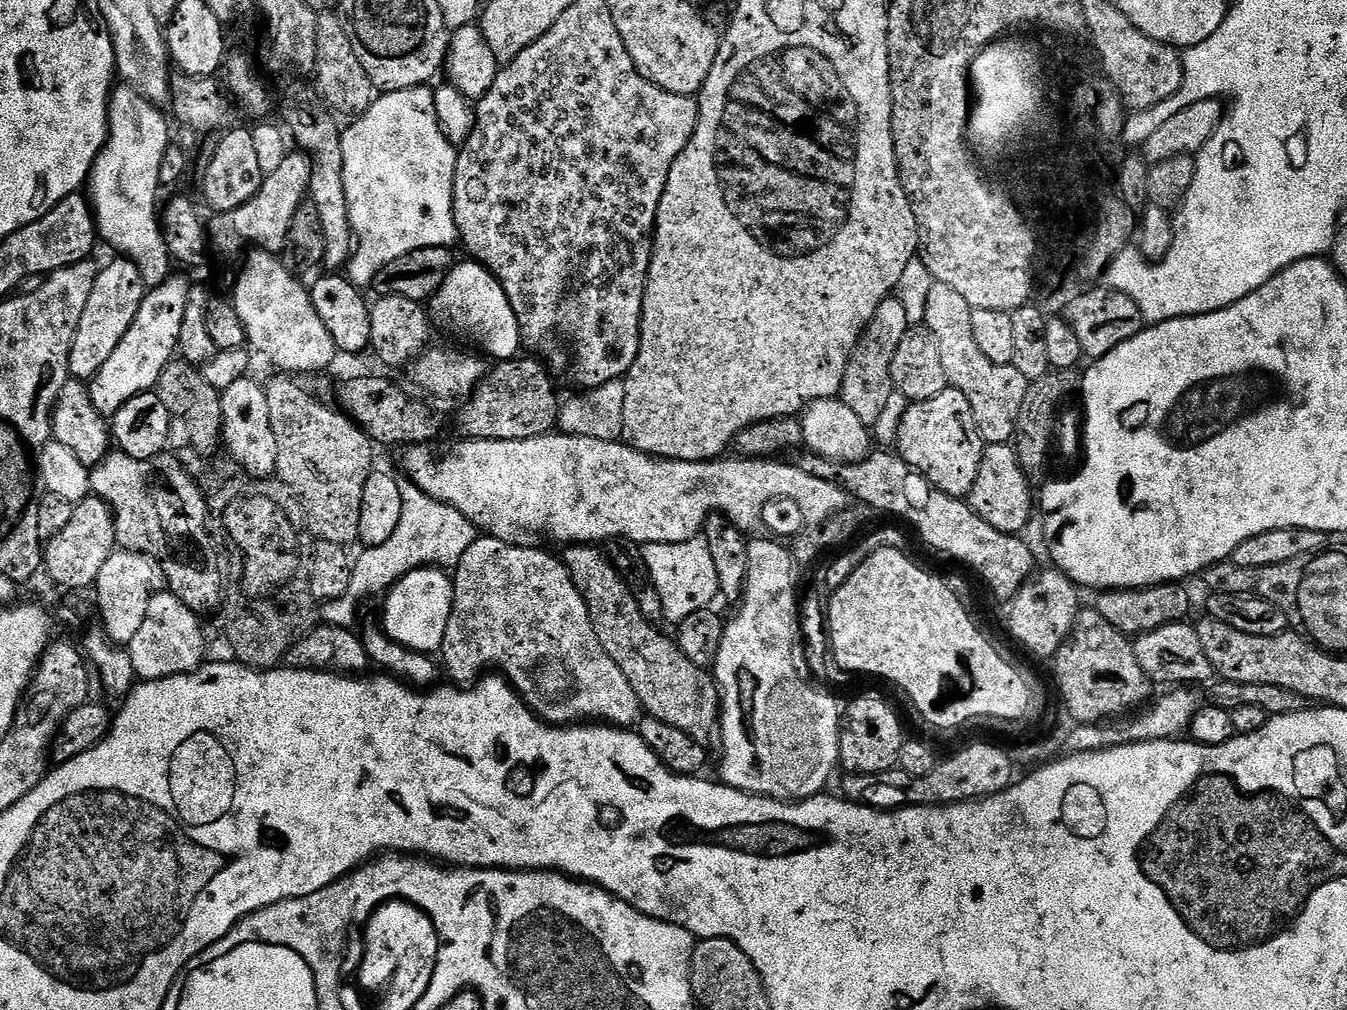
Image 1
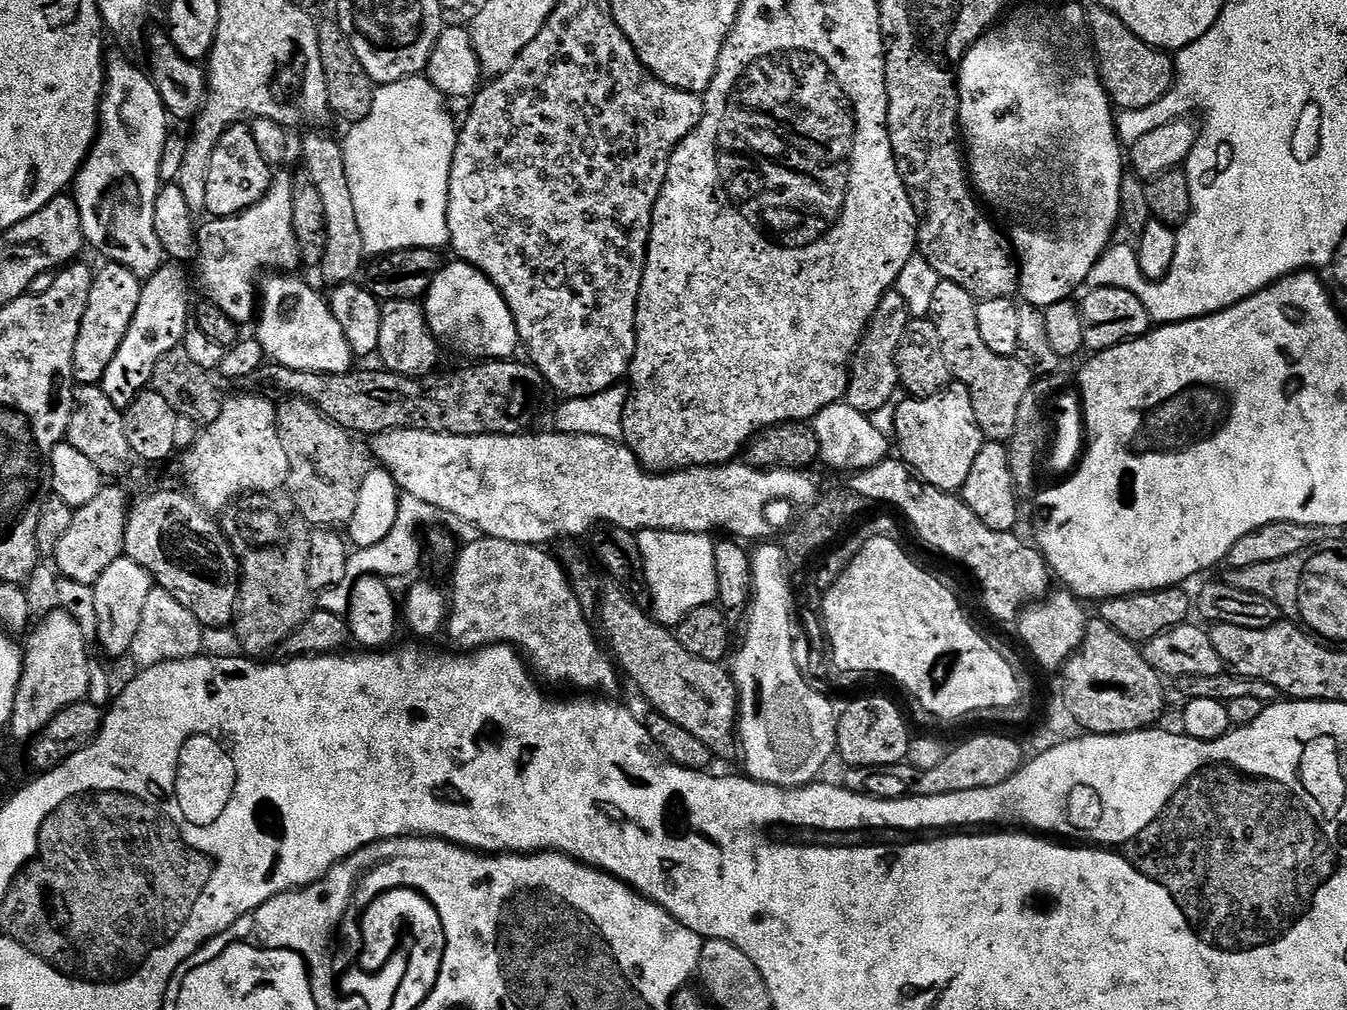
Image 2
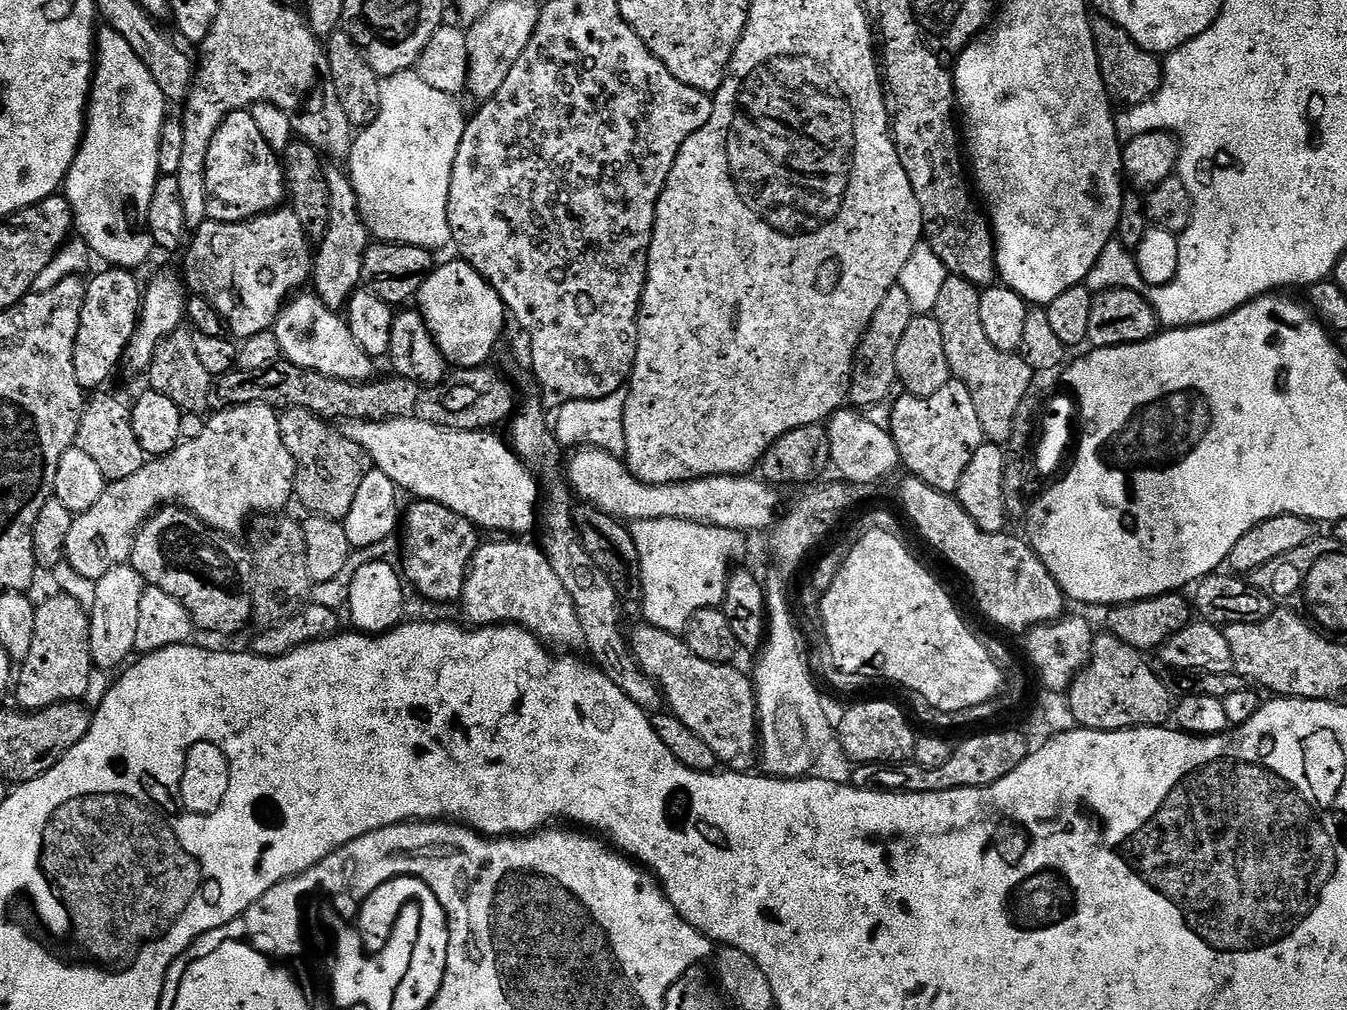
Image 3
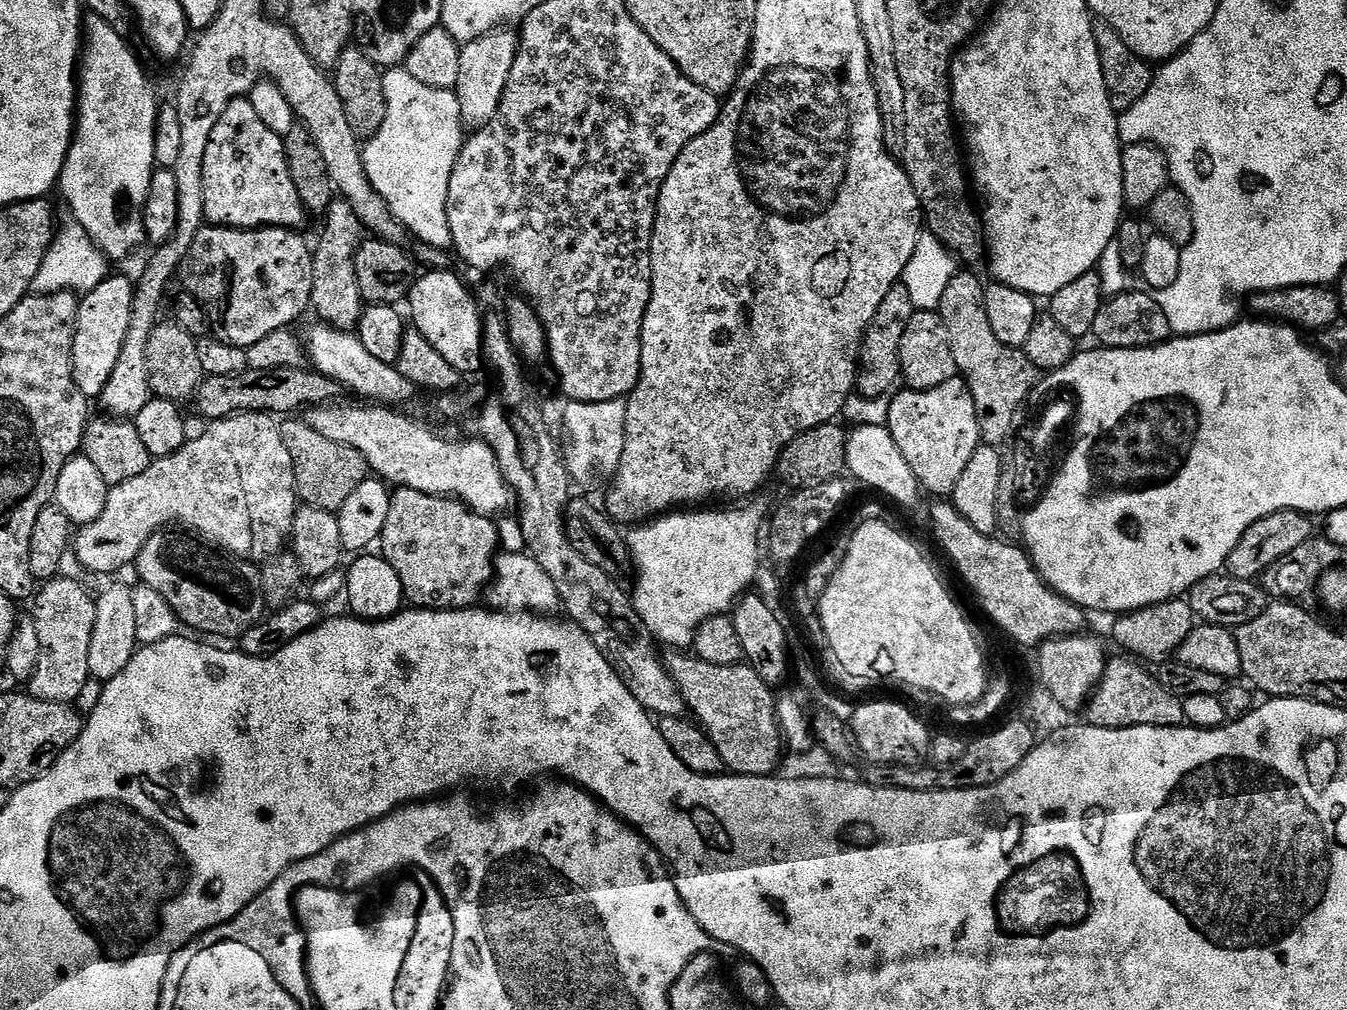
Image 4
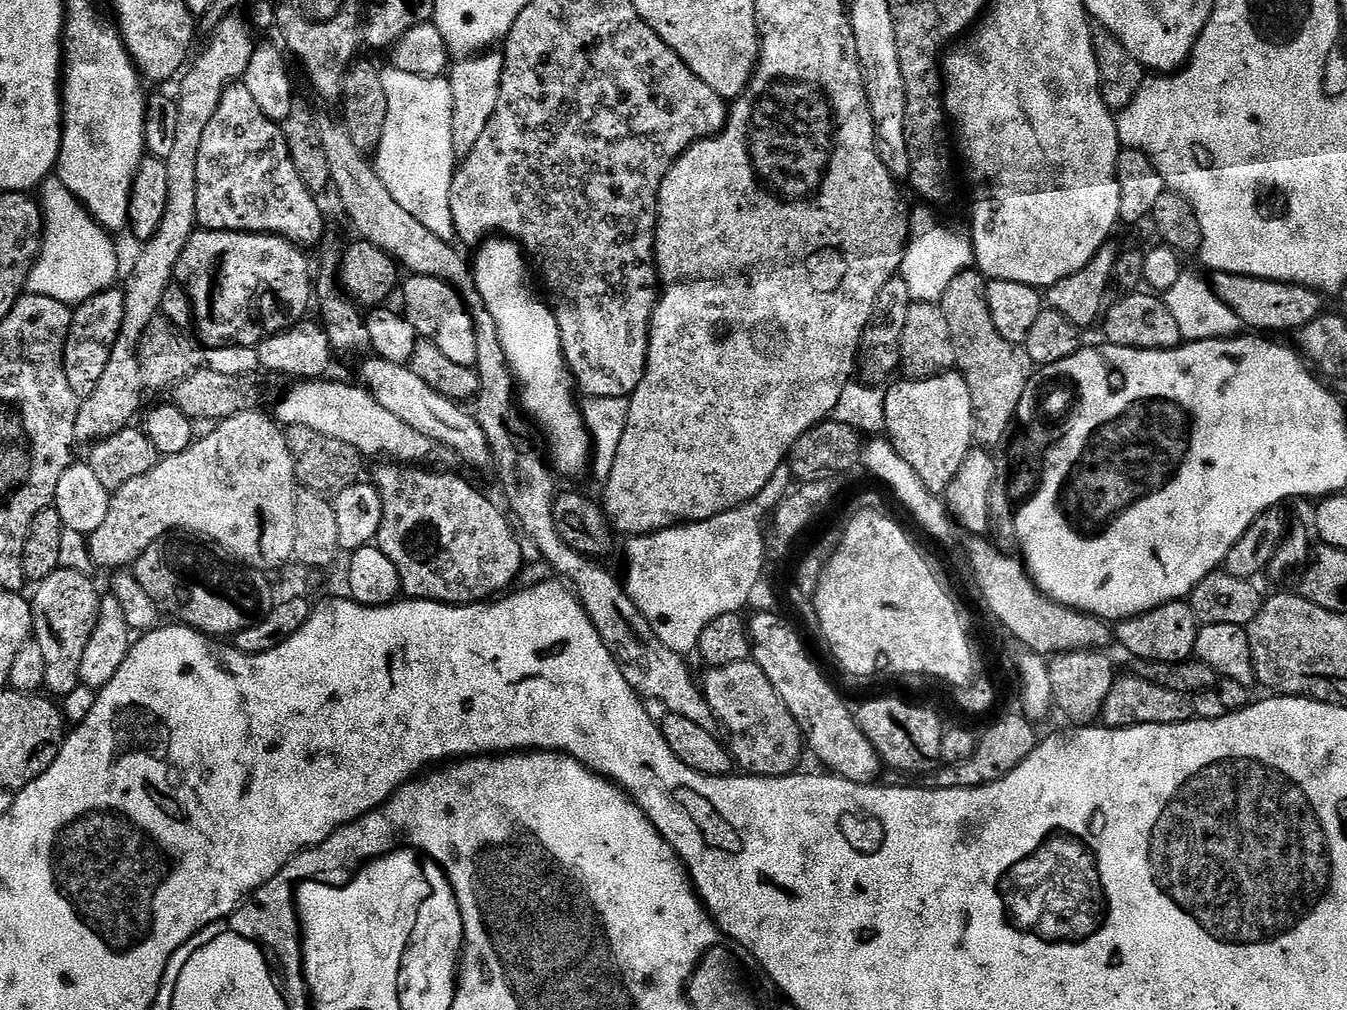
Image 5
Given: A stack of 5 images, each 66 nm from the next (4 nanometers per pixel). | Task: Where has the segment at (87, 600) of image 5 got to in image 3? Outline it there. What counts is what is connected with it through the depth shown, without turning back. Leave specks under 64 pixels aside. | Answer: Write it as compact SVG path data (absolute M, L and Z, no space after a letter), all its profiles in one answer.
M55 594L44 605L36 609L37 622L34 623L33 642L30 652L23 663L19 665L20 673L14 676L14 700L21 709L39 712L41 708L49 708L67 700L83 701L86 694L86 682L90 682L90 674L94 670L90 654L90 612L83 609L72 597Z

